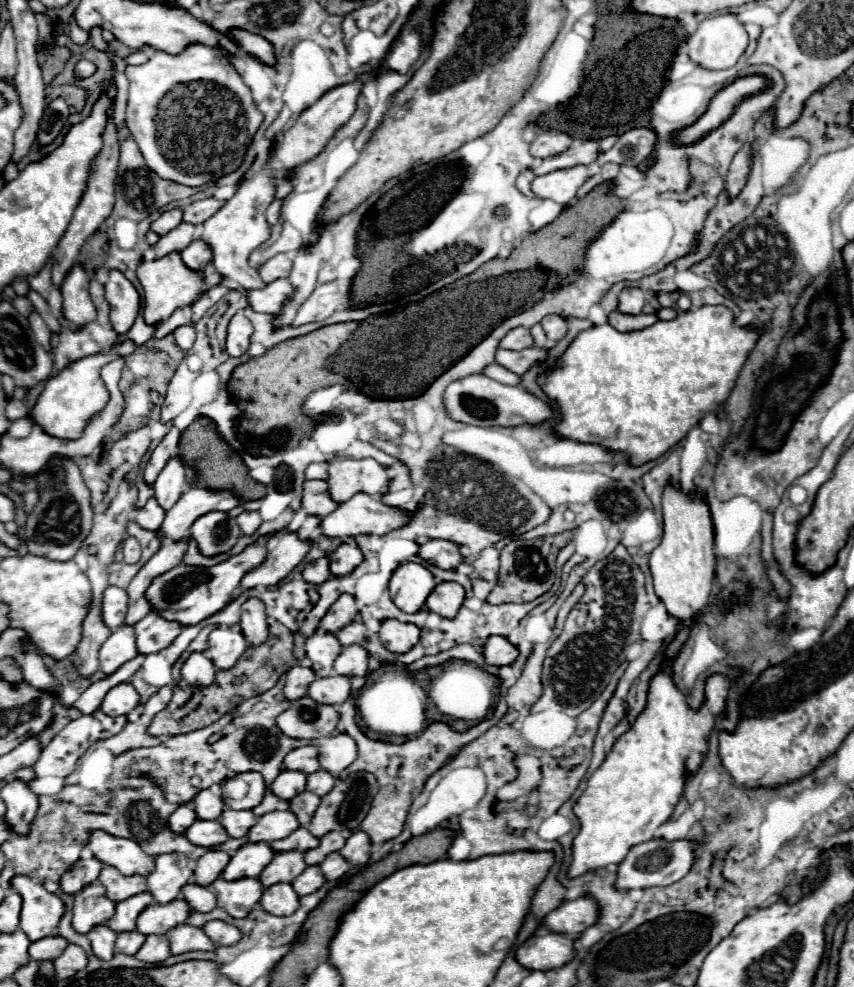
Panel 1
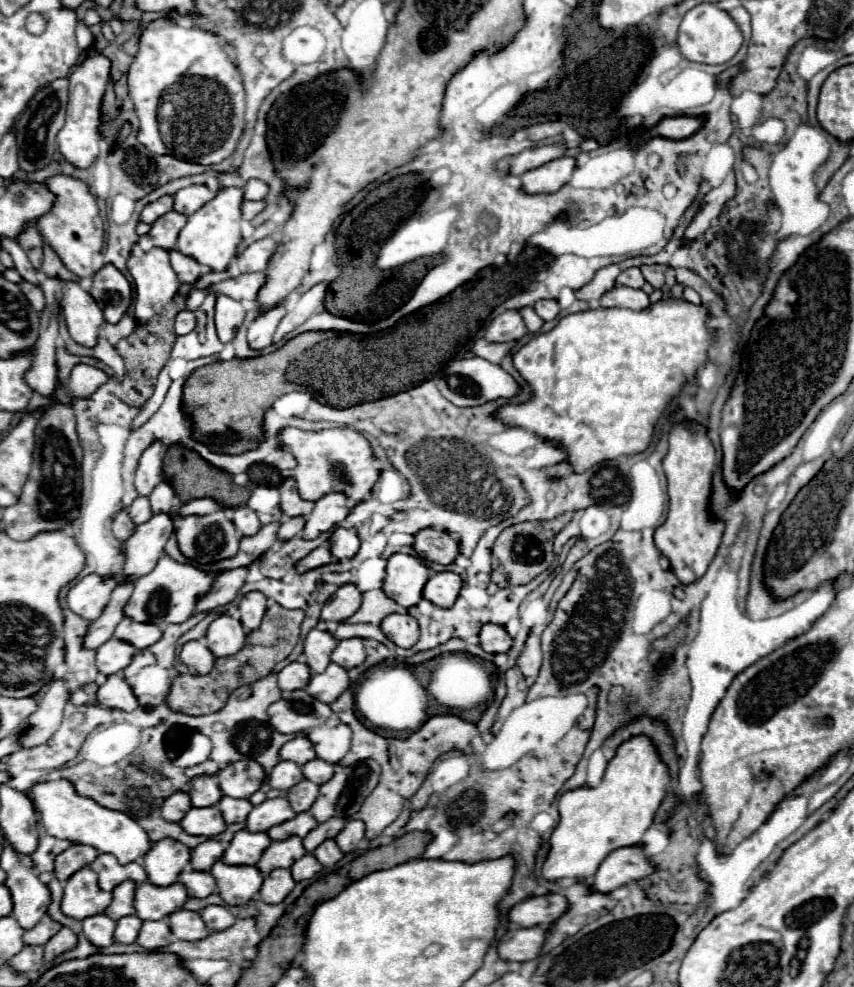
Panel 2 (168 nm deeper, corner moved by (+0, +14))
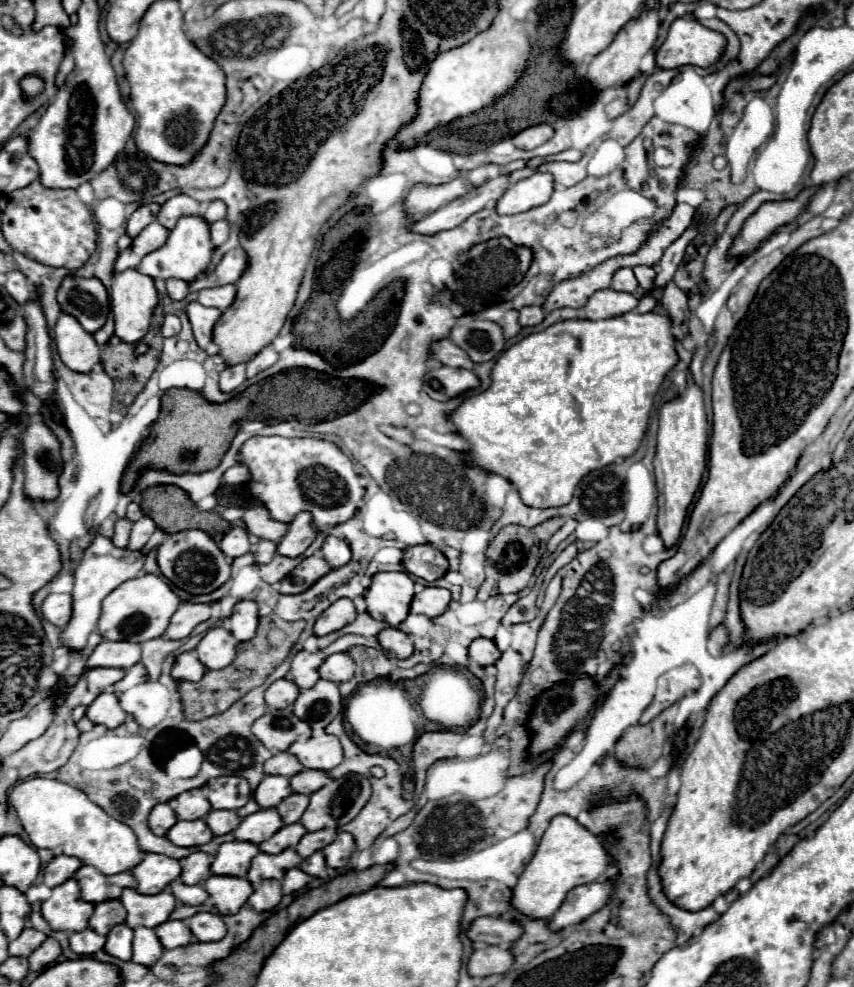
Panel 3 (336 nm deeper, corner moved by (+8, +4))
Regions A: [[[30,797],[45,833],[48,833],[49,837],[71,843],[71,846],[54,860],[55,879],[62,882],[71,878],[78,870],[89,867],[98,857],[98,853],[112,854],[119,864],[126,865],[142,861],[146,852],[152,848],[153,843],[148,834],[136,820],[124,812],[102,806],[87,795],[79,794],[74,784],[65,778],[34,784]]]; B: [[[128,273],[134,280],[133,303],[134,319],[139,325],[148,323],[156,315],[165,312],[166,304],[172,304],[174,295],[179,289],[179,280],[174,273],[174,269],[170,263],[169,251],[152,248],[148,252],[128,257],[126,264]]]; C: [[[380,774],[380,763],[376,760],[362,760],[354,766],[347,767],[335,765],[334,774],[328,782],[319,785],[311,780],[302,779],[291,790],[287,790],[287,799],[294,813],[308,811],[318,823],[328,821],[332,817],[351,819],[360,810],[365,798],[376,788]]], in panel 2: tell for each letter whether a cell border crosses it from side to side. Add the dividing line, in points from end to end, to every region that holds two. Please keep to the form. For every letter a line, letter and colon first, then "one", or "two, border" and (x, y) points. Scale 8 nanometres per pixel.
A: two, border (71, 843), (92, 845), (99, 852)
B: one
C: two, border (320, 785), (318, 795), (309, 810)

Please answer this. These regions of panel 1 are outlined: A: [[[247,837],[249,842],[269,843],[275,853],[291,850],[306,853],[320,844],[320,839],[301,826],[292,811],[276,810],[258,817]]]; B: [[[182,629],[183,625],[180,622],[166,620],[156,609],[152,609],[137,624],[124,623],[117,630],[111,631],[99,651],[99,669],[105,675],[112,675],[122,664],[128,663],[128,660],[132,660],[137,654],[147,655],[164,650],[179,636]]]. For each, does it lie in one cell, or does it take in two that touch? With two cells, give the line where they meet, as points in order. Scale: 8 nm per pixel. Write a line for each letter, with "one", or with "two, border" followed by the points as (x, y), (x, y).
A: two, border (300, 826), (288, 835), (269, 843)
B: two, border (133, 625), (136, 649), (139, 653)

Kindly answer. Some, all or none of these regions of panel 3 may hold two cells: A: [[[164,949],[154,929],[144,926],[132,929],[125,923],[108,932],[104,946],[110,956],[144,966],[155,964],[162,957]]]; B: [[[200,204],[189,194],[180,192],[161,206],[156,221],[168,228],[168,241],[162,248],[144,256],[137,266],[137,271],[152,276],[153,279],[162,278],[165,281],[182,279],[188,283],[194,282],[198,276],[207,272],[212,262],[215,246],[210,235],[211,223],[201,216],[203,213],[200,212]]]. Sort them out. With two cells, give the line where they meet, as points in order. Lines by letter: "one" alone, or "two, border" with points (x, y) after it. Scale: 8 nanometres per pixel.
A: two, border (133, 929), (131, 944), (131, 959)
B: two, border (200, 215), (182, 215), (170, 231)

